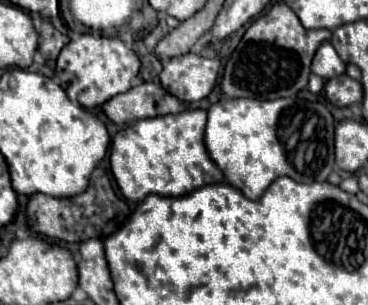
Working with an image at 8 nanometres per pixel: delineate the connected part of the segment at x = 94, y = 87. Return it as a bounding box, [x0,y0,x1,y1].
[54,35,140,109]

